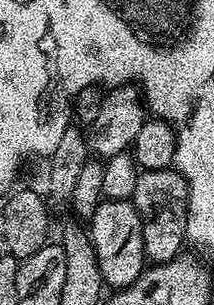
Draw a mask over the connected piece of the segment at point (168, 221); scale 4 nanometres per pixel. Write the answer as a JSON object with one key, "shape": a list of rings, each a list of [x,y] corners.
{"shape":[[[173,168],[140,171],[132,203],[142,220],[144,255],[152,263],[174,260],[184,249],[188,224],[188,184]]]}

